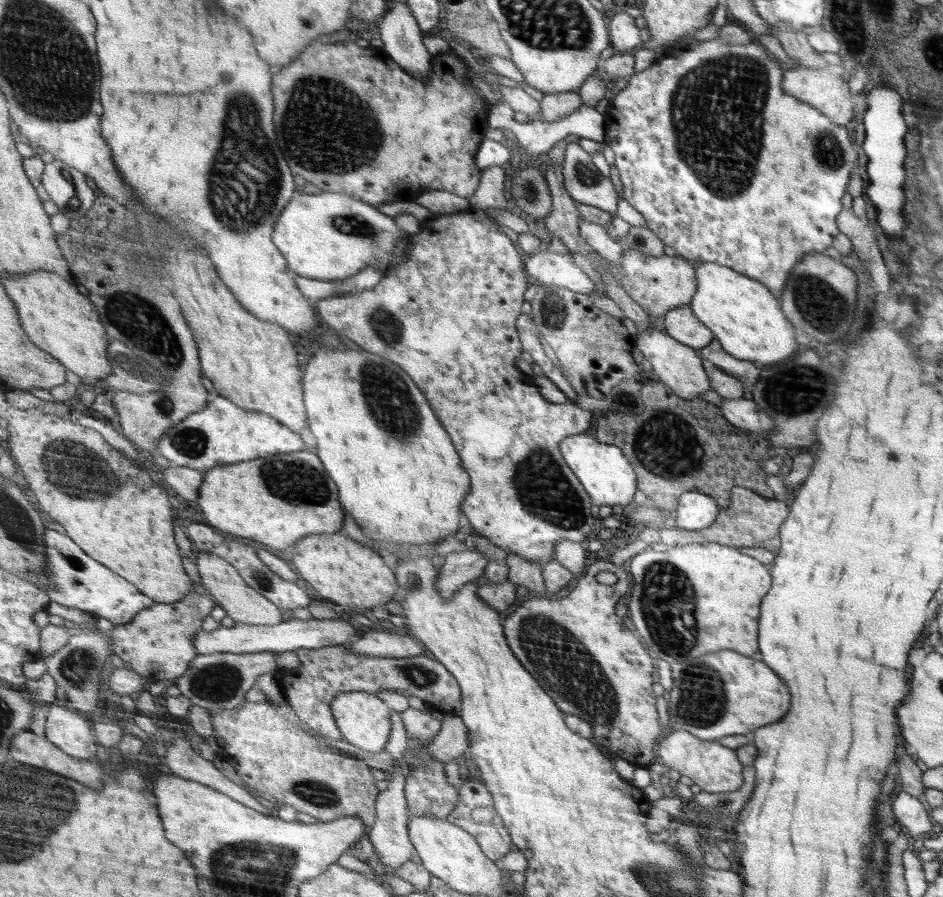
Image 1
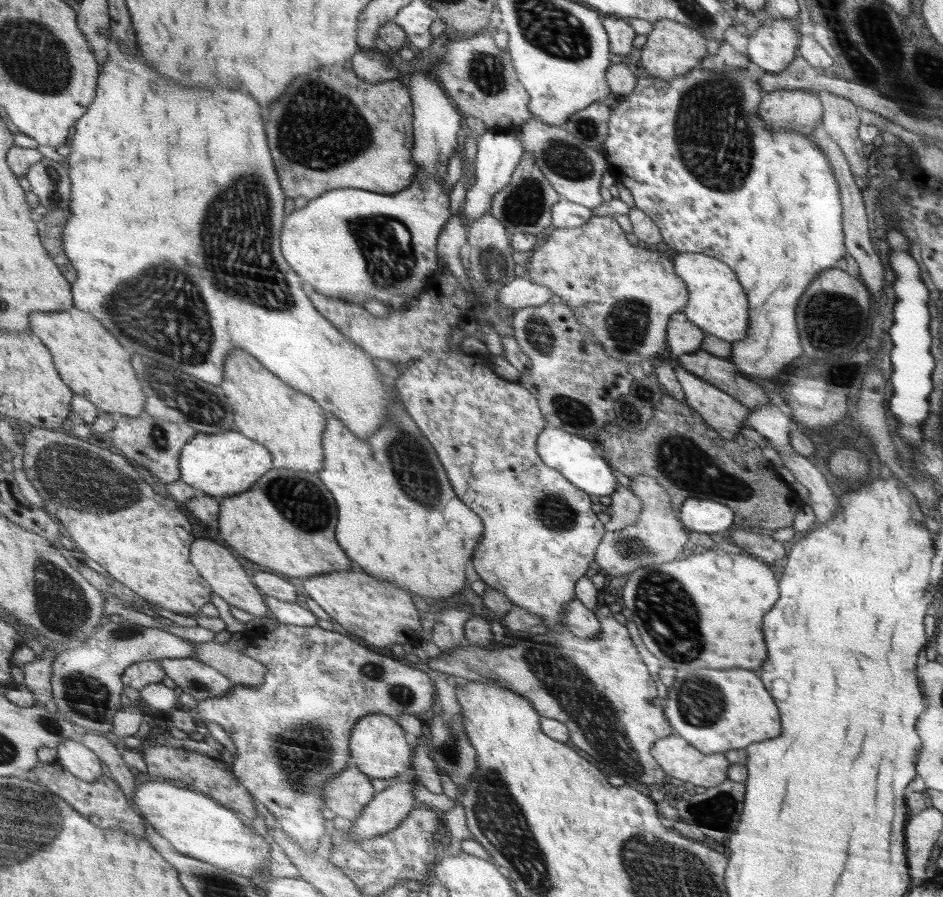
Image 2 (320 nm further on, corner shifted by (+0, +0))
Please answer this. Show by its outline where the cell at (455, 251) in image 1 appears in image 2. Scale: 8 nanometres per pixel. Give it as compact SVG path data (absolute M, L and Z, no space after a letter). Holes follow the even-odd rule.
M441 267L441 273L436 276L435 280L440 280L438 284L440 286L429 286L427 290L421 292L419 298L415 298L413 302L405 304L405 308L402 310L388 309L388 315L380 318L372 315L360 304L348 303L340 299L331 298L324 293L317 293L316 291L311 294L310 299L317 309L344 336L352 339L354 343L361 345L361 347L376 358L385 358L390 361L400 362L402 375L395 380L396 391L400 394L400 400L406 408L406 412L412 416L412 420L416 420L416 424L420 424L420 432L424 432L424 436L428 436L428 440L432 440L432 446L436 448L436 454L440 456L440 460L444 460L444 468L448 468L448 480L452 480L452 488L456 488L456 492L460 492L460 500L464 500L464 504L468 504L468 508L471 508L472 512L475 512L478 517L483 520L484 535L481 538L479 546L475 551L474 570L480 575L480 578L484 581L487 587L498 589L498 592L502 592L511 600L512 604L525 608L528 612L531 612L534 616L541 616L543 622L546 622L552 627L560 627L563 622L563 612L565 612L565 606L573 598L575 598L575 587L579 579L586 574L586 570L590 568L590 562L594 560L594 556L597 555L597 548L601 543L601 539L607 534L606 526L602 526L596 518L596 514L592 512L592 500L588 498L588 493L583 489L578 488L575 484L572 484L567 477L562 476L555 468L550 468L544 464L543 458L539 456L538 438L542 434L543 429L547 427L544 414L540 413L540 404L536 401L536 398L532 394L528 393L527 389L523 388L523 385L512 384L512 382L506 382L502 378L498 378L498 375L493 371L489 360L486 356L466 356L462 354L460 350L452 350L449 346L450 336L452 332L456 330L458 323L466 316L470 314L470 304L466 300L466 288L462 290L460 284L458 284L457 276L454 274L446 273L445 267Z

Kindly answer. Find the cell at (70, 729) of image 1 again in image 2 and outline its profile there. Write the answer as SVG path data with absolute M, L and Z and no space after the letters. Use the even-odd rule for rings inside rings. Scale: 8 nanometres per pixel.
M67 740L59 746L58 752L60 761L78 778L88 782L96 782L103 778L101 756L83 742Z

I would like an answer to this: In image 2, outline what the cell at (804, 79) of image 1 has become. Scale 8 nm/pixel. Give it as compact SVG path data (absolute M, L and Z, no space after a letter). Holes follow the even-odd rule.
M776 90L764 94L758 113L773 132L793 130L810 136L821 124L823 104L816 91Z

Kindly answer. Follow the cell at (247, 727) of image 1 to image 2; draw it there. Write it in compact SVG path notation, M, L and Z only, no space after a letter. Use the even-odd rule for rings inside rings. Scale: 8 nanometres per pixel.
M355 765L345 768L323 786L325 806L350 821L358 819L373 798L370 778Z

